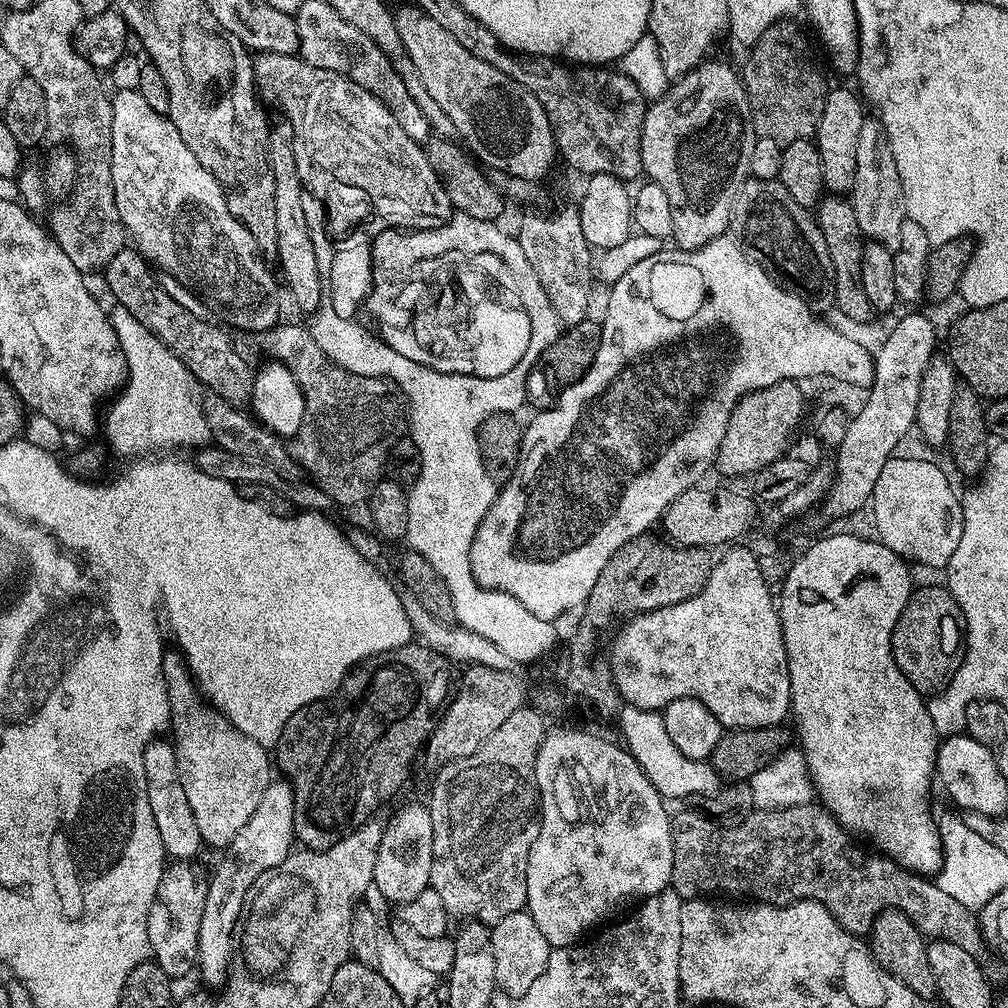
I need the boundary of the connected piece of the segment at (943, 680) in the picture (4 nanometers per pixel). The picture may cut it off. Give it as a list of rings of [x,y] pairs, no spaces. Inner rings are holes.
[[[917,587],[906,602],[892,635],[894,662],[902,674],[918,690],[921,696],[931,698],[938,695],[954,678],[964,659],[964,618],[960,614],[958,602],[947,587]]]

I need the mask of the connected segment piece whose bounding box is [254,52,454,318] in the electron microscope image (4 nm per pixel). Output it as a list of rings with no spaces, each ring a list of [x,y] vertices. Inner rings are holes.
[[[261,52],[254,60],[254,81],[258,89],[259,95],[264,96],[268,100],[276,99],[280,103],[280,108],[284,111],[283,119],[292,130],[292,149],[294,150],[294,162],[298,162],[298,178],[300,183],[304,185],[307,191],[313,196],[320,199],[323,215],[326,217],[327,223],[333,229],[344,232],[348,228],[348,232],[352,236],[344,236],[340,241],[335,241],[334,247],[331,249],[332,269],[326,272],[326,300],[339,316],[355,317],[361,311],[362,305],[366,297],[369,295],[373,283],[373,264],[372,264],[372,241],[378,234],[388,229],[405,230],[404,228],[416,228],[415,230],[431,229],[441,227],[448,223],[454,215],[454,209],[450,198],[444,189],[444,183],[438,178],[438,174],[434,174],[434,170],[430,166],[428,156],[421,145],[414,142],[414,138],[410,138],[410,134],[406,134],[406,130],[402,130],[402,126],[398,126],[394,114],[390,114],[388,105],[380,100],[374,94],[370,94],[370,90],[366,90],[362,86],[358,86],[348,76],[338,74],[334,70],[326,70],[318,66],[310,66],[310,62],[306,62],[299,54],[274,54],[273,52]]]

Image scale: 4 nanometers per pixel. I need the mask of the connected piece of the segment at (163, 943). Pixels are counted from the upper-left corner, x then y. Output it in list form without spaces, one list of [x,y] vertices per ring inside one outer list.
[[[172,862],[165,867],[154,902],[146,918],[146,934],[150,934],[151,959],[169,978],[184,976],[197,967],[198,926],[202,922],[202,906],[206,902],[208,880],[200,877],[188,862]]]

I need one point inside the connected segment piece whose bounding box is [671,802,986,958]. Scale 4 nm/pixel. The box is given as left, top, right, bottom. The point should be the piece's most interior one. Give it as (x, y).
(779, 856)

